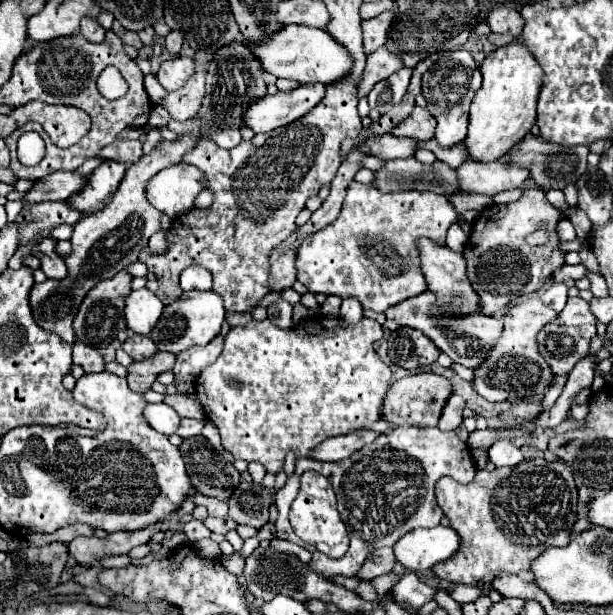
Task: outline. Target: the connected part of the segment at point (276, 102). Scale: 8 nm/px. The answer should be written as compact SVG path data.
M321 83L299 85L293 91L277 91L275 95L261 97L261 101L253 101L245 111L241 125L253 129L255 133L267 133L277 127L285 127L309 113L323 95L325 87Z

